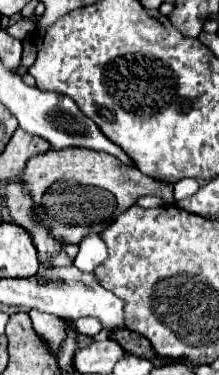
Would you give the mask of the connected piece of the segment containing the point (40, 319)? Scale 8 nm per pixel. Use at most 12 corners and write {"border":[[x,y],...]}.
{"border":[[32,310],[34,330],[58,354],[70,322]]}

